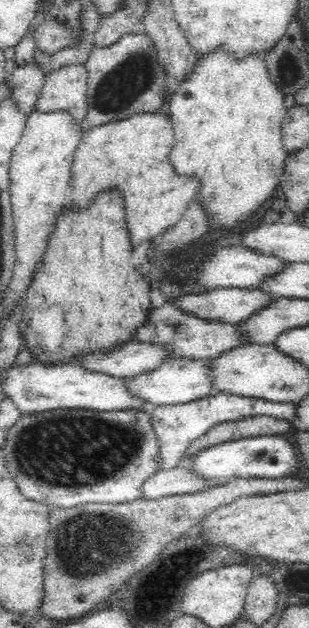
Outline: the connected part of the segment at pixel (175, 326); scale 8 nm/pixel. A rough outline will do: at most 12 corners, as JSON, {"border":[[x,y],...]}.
{"border":[[171,301],[152,308],[136,341],[173,343],[182,358],[217,359],[253,335]]}

